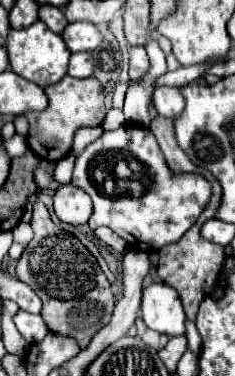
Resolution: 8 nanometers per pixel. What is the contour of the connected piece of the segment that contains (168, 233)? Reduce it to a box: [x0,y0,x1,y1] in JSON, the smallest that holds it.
[71,124,209,252]

